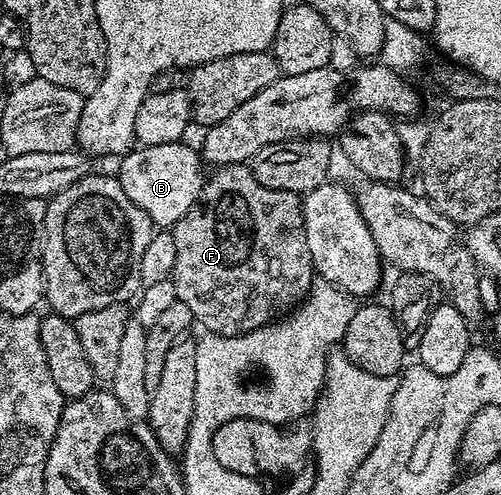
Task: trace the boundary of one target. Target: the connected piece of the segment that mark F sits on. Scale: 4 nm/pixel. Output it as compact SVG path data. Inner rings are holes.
M231 163L228 167L220 167L212 170L212 172L212 175L210 172L206 176L201 193L189 209L189 213L185 213L185 217L181 217L181 221L177 221L174 225L173 241L177 241L177 265L173 265L173 273L170 278L175 282L176 300L189 305L192 320L198 326L200 323L204 332L213 335L237 335L241 337L247 331L256 331L257 328L278 320L284 313L298 307L307 298L307 292L311 289L316 273L309 257L309 241L305 241L305 217L303 216L303 200L300 196L261 185L261 181L257 181L257 177L253 177L247 163Z

